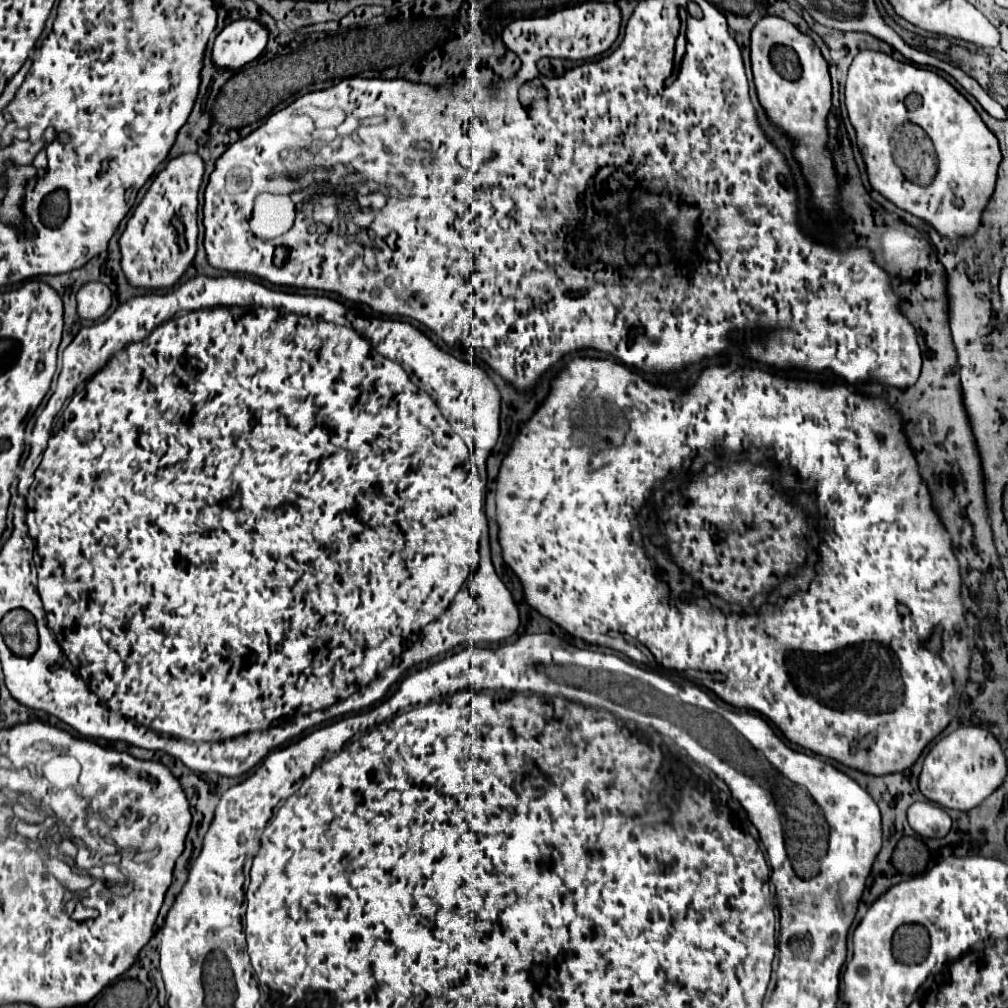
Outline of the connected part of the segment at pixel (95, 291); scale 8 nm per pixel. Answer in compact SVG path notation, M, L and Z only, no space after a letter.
M88 282L78 292L78 316L84 320L102 318L112 304L112 292L102 282Z

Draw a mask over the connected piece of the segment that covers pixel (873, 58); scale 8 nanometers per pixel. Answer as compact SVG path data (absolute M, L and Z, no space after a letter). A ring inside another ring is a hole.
M864 50L852 60L848 78L846 78L844 98L846 98L844 102L846 102L849 120L856 130L860 154L866 162L866 170L868 170L872 188L878 190L890 202L894 202L898 208L926 220L942 236L958 238L958 236L974 234L980 224L980 214L986 208L986 202L994 192L996 168L1002 158L996 136L986 128L986 124L982 122L982 118L974 110L974 106L950 82L946 82L936 72L916 68L910 62L898 62L884 52L872 52L872 50ZM906 120L922 126L922 130L930 136L930 140L936 148L938 166L936 166L934 178L928 186L920 186L916 182L906 180L902 170L896 166L896 162L892 158L892 144L890 144L892 130L896 128L896 122L906 122Z

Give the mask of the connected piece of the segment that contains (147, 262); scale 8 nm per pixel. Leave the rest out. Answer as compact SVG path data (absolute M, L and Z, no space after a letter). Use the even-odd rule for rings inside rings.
M182 154L166 164L154 178L150 190L130 216L120 236L120 266L126 280L136 288L170 288L174 286L196 254L198 226L198 188L202 184L204 162L198 154ZM158 246L158 248L156 248ZM140 282L140 284L138 284Z

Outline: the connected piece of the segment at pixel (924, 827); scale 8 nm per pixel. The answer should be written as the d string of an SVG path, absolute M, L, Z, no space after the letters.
M914 802L908 808L908 824L924 838L944 838L952 828L944 808L932 802Z

